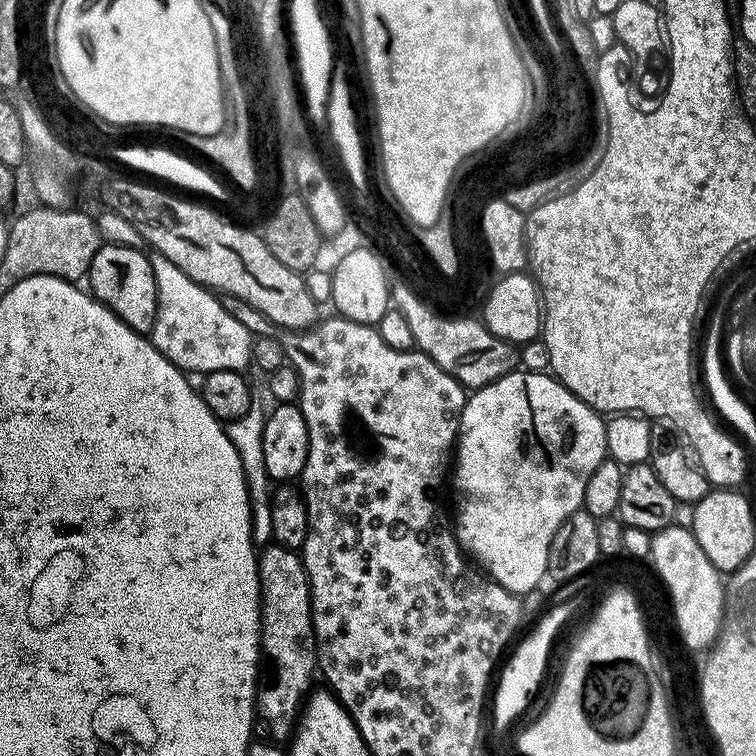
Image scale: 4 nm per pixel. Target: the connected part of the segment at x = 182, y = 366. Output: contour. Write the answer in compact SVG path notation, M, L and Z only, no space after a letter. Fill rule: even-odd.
M158 251L149 253L150 264L155 276L158 294L158 310L156 320L150 333L150 339L154 347L167 357L169 361L181 371L200 372L221 372L222 369L230 369L232 372L241 372L247 369L251 363L253 351L253 335L248 328L242 326L236 318L226 314L221 306L219 297L201 284L189 279L183 271L170 262Z

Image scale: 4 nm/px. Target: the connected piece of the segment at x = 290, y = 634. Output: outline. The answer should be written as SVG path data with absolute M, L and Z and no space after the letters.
M275 542L269 543L259 553L258 571L260 573L260 643L266 664L268 660L268 669L265 672L263 669L254 692L254 712L259 719L260 716L264 719L264 732L268 735L265 737L272 742L284 742L293 735L298 713L310 692L308 687L312 684L312 671L315 673L318 668L316 635L312 629L312 594L308 590L308 572L304 569L304 561L299 551L285 548L284 545Z

